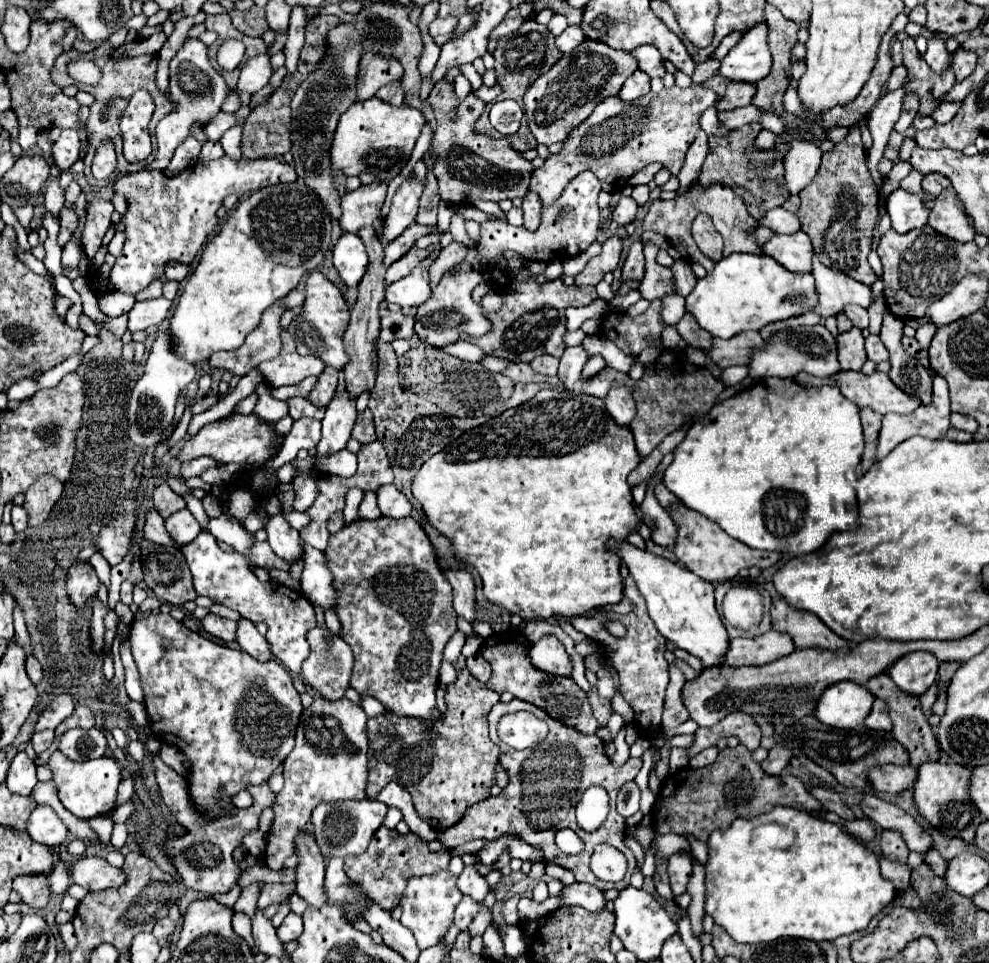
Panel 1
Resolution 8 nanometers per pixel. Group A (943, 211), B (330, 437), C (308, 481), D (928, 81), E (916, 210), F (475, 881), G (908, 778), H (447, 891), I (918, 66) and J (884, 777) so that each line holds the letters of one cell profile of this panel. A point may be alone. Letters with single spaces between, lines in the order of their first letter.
A
B
C
D I
E
F
G J
H

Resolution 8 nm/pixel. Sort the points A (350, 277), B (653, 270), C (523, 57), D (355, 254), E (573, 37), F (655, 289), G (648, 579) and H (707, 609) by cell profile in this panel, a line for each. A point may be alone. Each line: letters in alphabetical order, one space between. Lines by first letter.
A D
B F
C
E
G H

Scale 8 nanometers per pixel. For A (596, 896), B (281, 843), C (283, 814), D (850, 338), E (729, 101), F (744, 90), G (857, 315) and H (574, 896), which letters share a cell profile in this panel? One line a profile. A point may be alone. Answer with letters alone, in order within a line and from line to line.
A H
B C
D
E F
G

